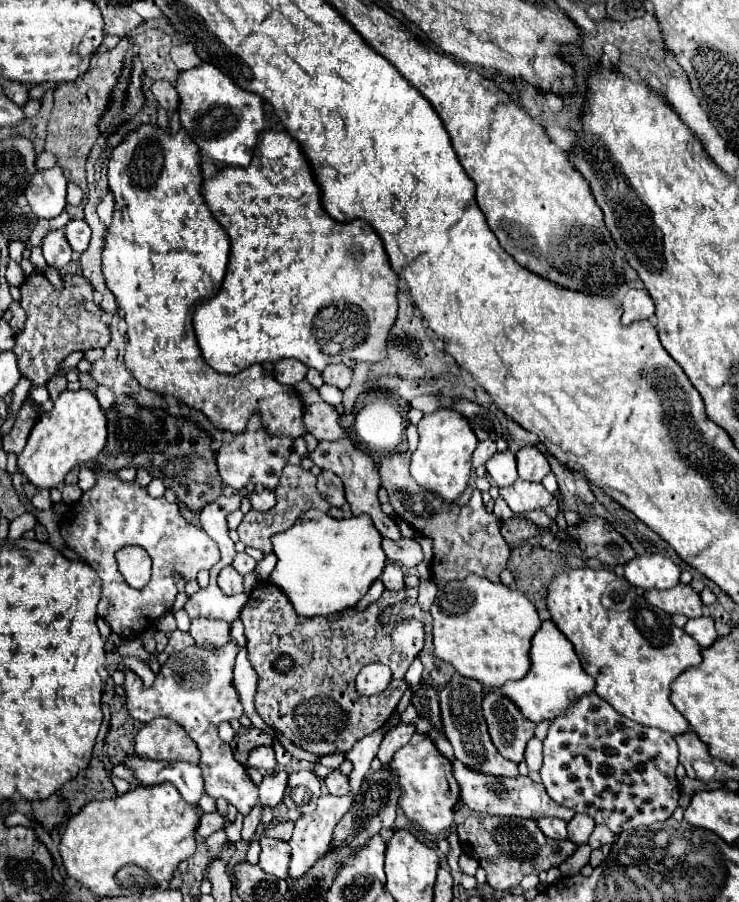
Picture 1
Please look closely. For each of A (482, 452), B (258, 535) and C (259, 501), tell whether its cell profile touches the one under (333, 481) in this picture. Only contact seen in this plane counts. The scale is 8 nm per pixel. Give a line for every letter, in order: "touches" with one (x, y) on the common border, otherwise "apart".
A: apart
B: touches (320, 494)
C: apart

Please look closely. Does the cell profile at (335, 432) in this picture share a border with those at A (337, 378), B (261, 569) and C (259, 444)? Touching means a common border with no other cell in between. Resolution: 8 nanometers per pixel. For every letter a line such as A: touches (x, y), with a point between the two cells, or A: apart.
A: apart
B: apart
C: apart

